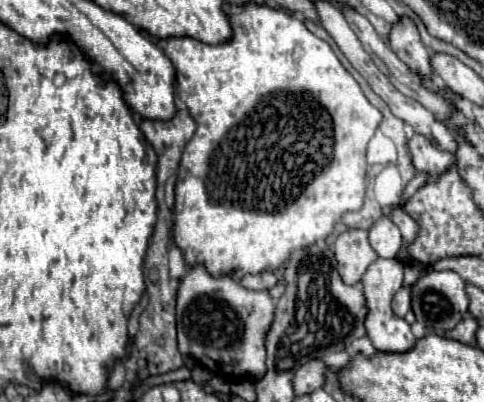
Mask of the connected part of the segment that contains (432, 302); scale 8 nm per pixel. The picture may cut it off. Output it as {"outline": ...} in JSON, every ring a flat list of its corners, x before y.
{"outline":[[428,271,416,281,416,285,412,285,412,311,416,315,416,321,430,331,454,329,462,319,462,313,468,311,466,283,454,271]]}

